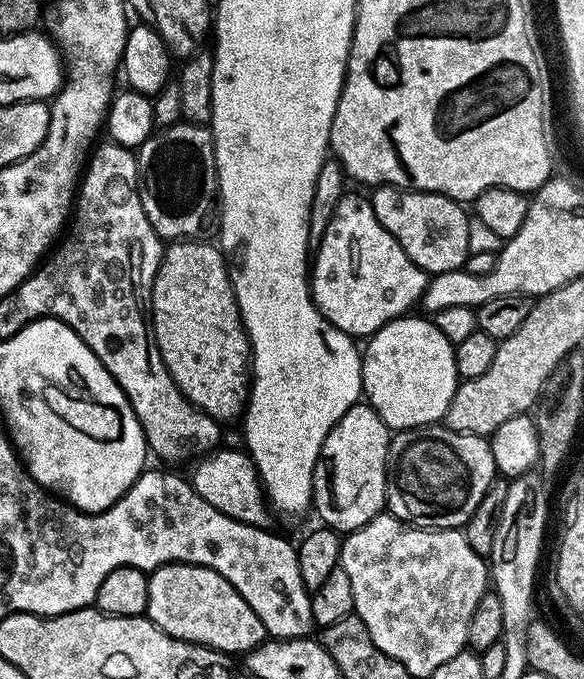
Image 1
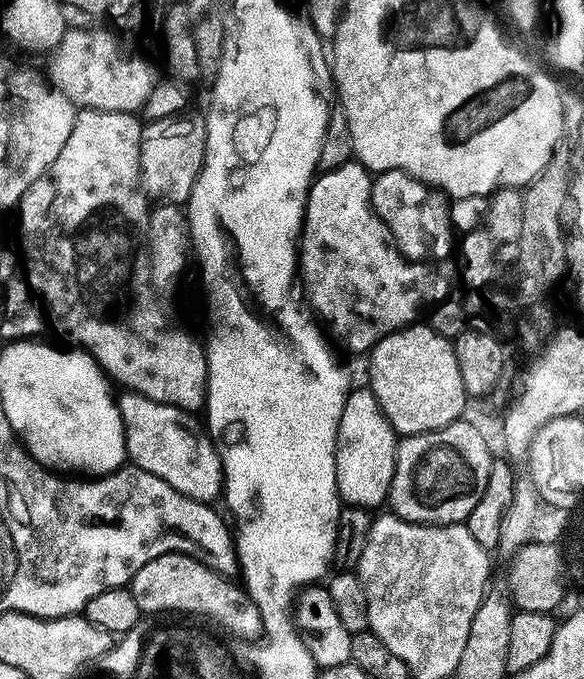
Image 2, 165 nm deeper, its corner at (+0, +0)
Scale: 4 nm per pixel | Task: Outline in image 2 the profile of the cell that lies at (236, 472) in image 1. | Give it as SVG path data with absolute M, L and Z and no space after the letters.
M125 391L123 395L118 403L126 434L128 460L135 467L146 470L146 474L154 474L154 478L162 478L162 482L174 486L178 494L186 494L186 498L200 504L215 505L224 494L224 467L201 421L199 424L193 413L159 404L136 392Z

